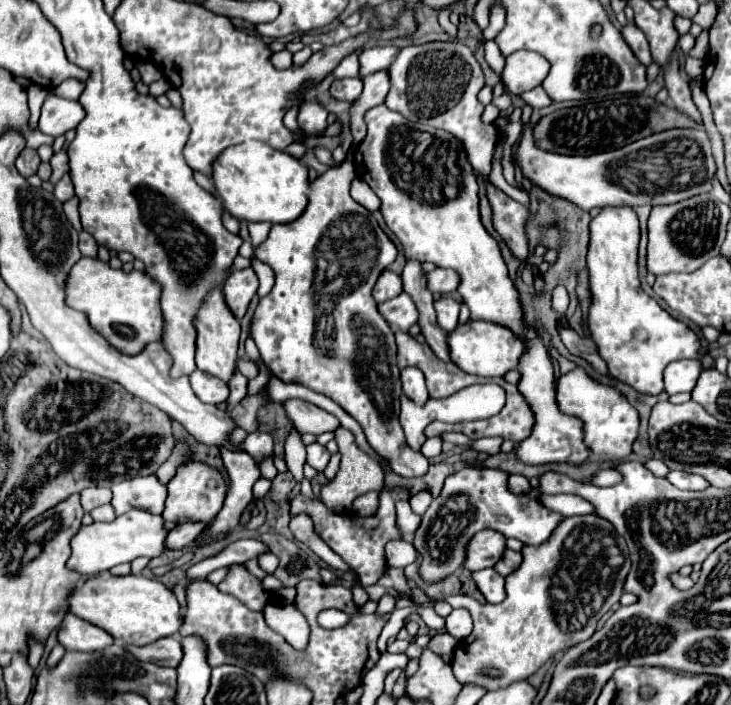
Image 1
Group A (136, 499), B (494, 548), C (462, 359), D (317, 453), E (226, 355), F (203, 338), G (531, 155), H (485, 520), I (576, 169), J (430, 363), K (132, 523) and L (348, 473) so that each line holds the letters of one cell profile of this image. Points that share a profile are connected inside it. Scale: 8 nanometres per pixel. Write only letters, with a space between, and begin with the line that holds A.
A
B
C
D
E F
G I
H
J
K
L

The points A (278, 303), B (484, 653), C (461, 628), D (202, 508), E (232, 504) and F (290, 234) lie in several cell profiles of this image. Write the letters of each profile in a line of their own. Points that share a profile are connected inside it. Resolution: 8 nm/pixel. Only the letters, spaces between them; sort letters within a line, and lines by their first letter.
A F
B
C
D
E

